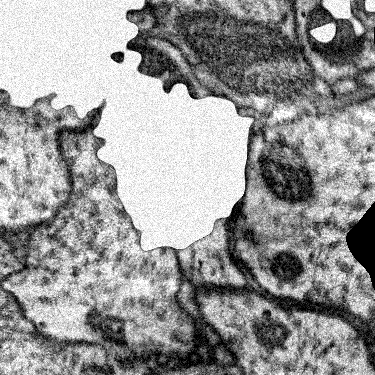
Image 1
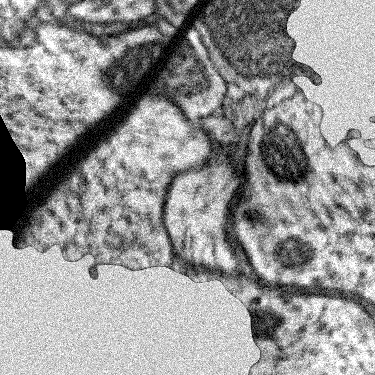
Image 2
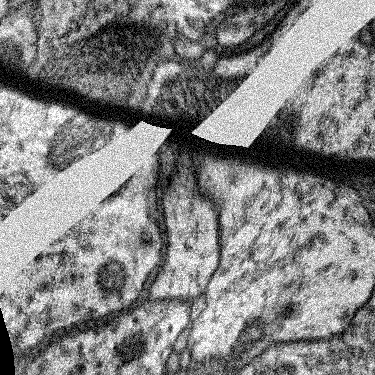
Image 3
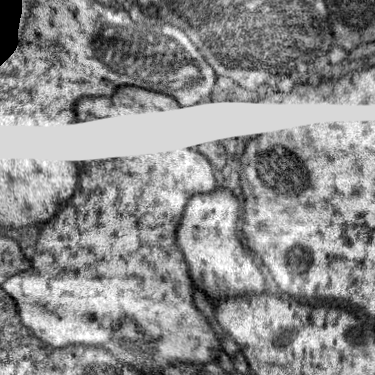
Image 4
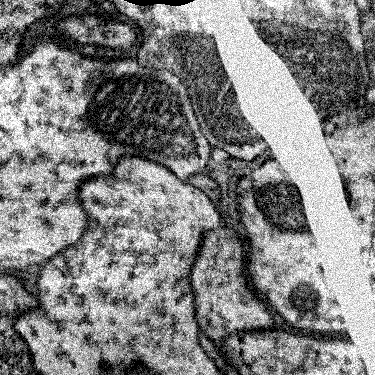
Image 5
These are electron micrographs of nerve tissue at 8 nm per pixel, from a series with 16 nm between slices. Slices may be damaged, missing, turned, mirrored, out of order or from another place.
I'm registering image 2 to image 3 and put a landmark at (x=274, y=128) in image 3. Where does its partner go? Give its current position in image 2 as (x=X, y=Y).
(x=129, y=64)

